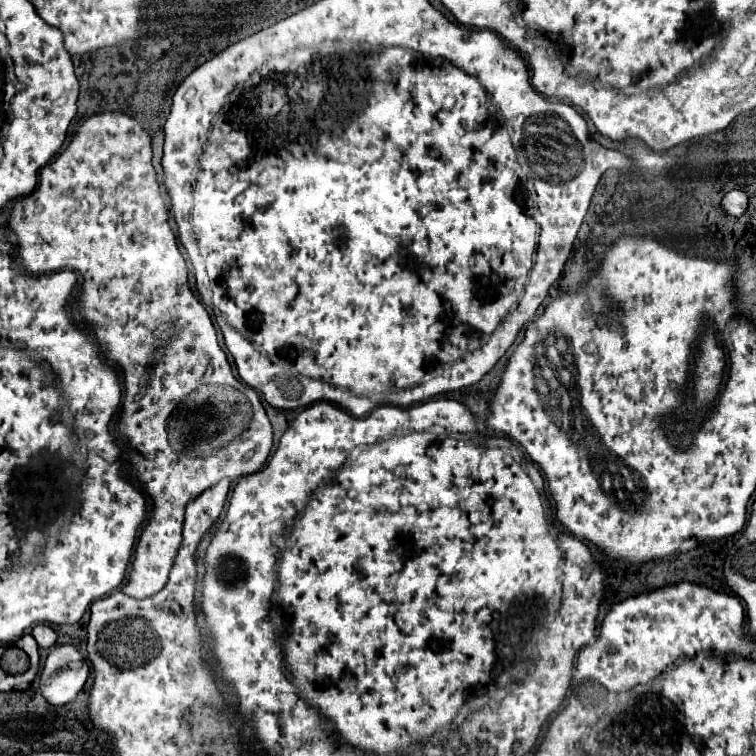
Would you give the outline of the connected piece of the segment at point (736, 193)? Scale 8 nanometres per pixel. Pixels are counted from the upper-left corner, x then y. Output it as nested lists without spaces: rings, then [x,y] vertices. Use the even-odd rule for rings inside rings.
[[[730,190],[730,192],[726,192],[724,198],[722,198],[722,202],[720,202],[720,208],[726,214],[734,216],[734,218],[740,218],[744,214],[746,206],[748,206],[748,196],[742,190]]]

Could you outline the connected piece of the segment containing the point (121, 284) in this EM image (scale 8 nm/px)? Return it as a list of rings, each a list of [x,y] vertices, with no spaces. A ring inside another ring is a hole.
[[[116,112],[96,114],[96,116],[88,118],[88,120],[80,126],[78,134],[76,134],[74,140],[68,144],[68,148],[56,158],[56,162],[50,162],[48,166],[42,168],[42,172],[40,172],[40,182],[38,182],[38,186],[34,188],[34,192],[28,194],[28,196],[24,196],[24,198],[20,198],[20,200],[14,204],[12,214],[10,214],[10,228],[12,228],[12,230],[16,232],[16,236],[18,236],[18,254],[22,256],[24,268],[26,268],[30,274],[46,274],[46,272],[56,272],[56,270],[78,270],[78,272],[82,274],[82,280],[84,280],[84,282],[82,282],[82,292],[80,292],[80,300],[78,300],[78,312],[80,312],[80,316],[84,318],[84,322],[92,326],[92,332],[94,332],[96,340],[106,348],[108,358],[114,360],[114,362],[122,368],[122,374],[124,374],[126,396],[124,396],[124,404],[122,404],[122,412],[124,412],[124,414],[122,414],[122,418],[120,418],[118,432],[120,432],[122,436],[126,436],[128,446],[132,448],[130,468],[132,468],[136,480],[144,486],[144,490],[146,490],[146,492],[152,496],[152,500],[154,500],[152,518],[148,520],[148,526],[144,528],[144,532],[142,532],[142,536],[140,536],[140,540],[138,540],[136,552],[134,552],[134,562],[132,562],[132,568],[134,568],[134,570],[130,572],[128,584],[122,588],[122,592],[128,594],[128,596],[132,596],[132,598],[148,598],[148,596],[160,592],[160,590],[164,588],[164,584],[168,582],[168,572],[170,572],[170,568],[172,568],[172,564],[174,564],[174,558],[176,558],[176,552],[178,552],[178,548],[180,548],[180,544],[182,544],[182,522],[184,522],[184,508],[186,508],[186,504],[188,504],[190,500],[198,498],[198,496],[200,496],[204,490],[208,490],[210,486],[218,484],[222,478],[238,480],[238,478],[242,478],[242,476],[246,476],[246,474],[258,472],[258,470],[264,466],[264,462],[266,462],[266,458],[268,458],[268,454],[270,454],[270,450],[272,450],[272,426],[270,426],[270,420],[268,420],[268,416],[266,416],[266,412],[264,412],[264,406],[262,402],[260,402],[260,396],[254,388],[250,388],[250,386],[246,386],[244,382],[240,382],[240,380],[234,378],[232,368],[230,368],[228,360],[226,360],[226,354],[224,354],[224,352],[220,350],[220,346],[218,346],[218,336],[216,336],[212,318],[210,318],[210,314],[206,312],[204,304],[200,302],[199,298],[196,298],[196,296],[192,294],[192,290],[190,290],[190,286],[188,286],[188,268],[186,268],[186,262],[184,262],[184,258],[182,258],[182,254],[180,254],[180,250],[178,250],[176,236],[174,236],[174,232],[170,230],[170,224],[168,224],[168,208],[166,208],[166,204],[164,204],[164,200],[162,200],[160,186],[158,186],[158,182],[156,182],[156,174],[154,174],[154,166],[152,166],[152,157],[153,152],[150,136],[142,125],[138,124],[134,118],[130,118],[130,116],[122,114],[122,112],[118,112],[118,114],[116,114]],[[166,324],[170,324],[170,336],[168,336],[168,340],[166,340],[162,346],[158,346],[158,344],[156,344],[156,334],[158,334],[160,330],[164,330]],[[202,384],[228,384],[228,386],[240,390],[242,394],[246,394],[246,398],[250,400],[250,406],[252,406],[252,416],[250,416],[250,420],[246,422],[246,432],[242,432],[240,436],[236,436],[236,440],[230,442],[230,444],[226,444],[220,452],[212,452],[212,454],[208,454],[208,456],[198,456],[198,458],[190,458],[190,456],[174,456],[174,454],[172,454],[172,448],[170,448],[170,444],[168,444],[168,432],[166,432],[168,422],[166,422],[166,420],[168,420],[168,416],[172,414],[172,410],[180,404],[180,400],[182,400],[184,396],[188,396],[192,390],[196,390],[198,386],[202,386]]]

